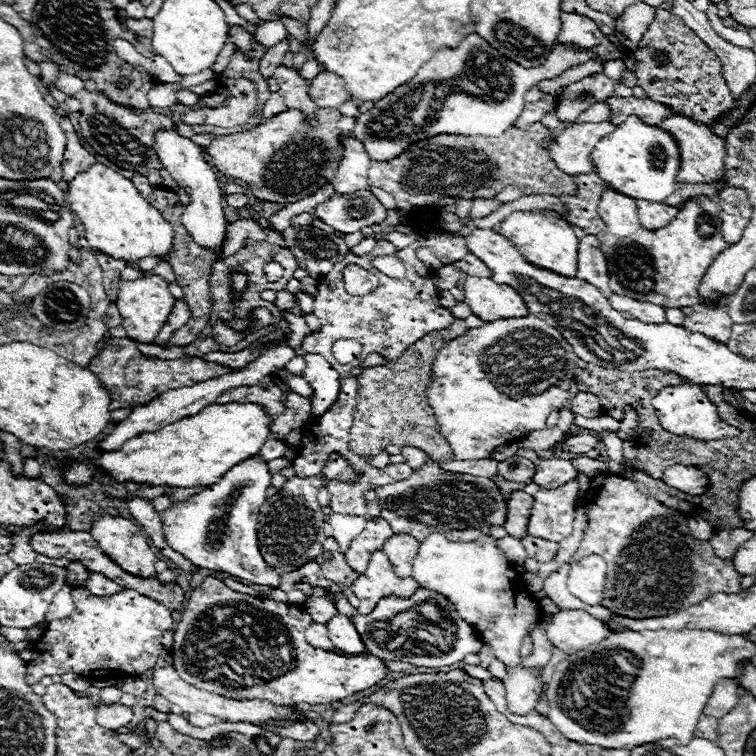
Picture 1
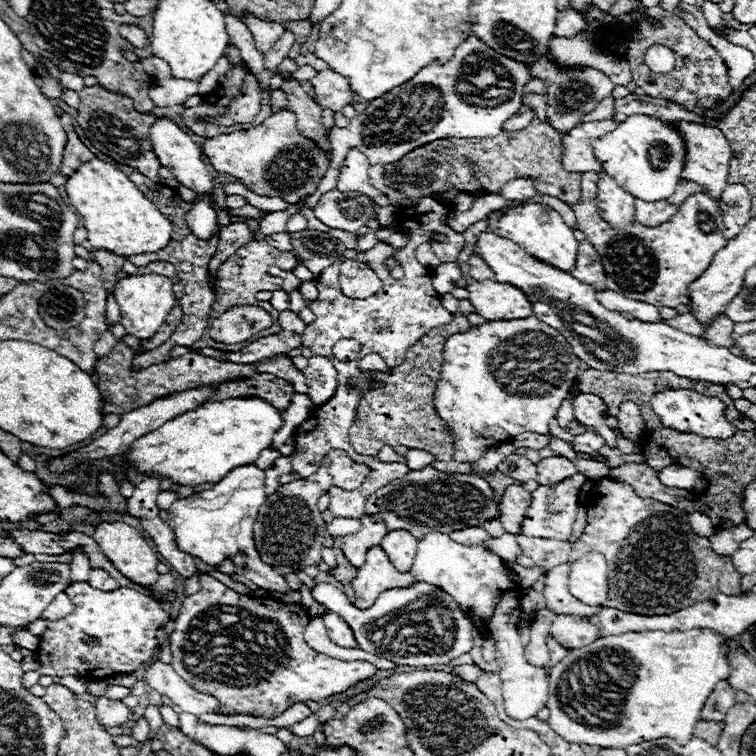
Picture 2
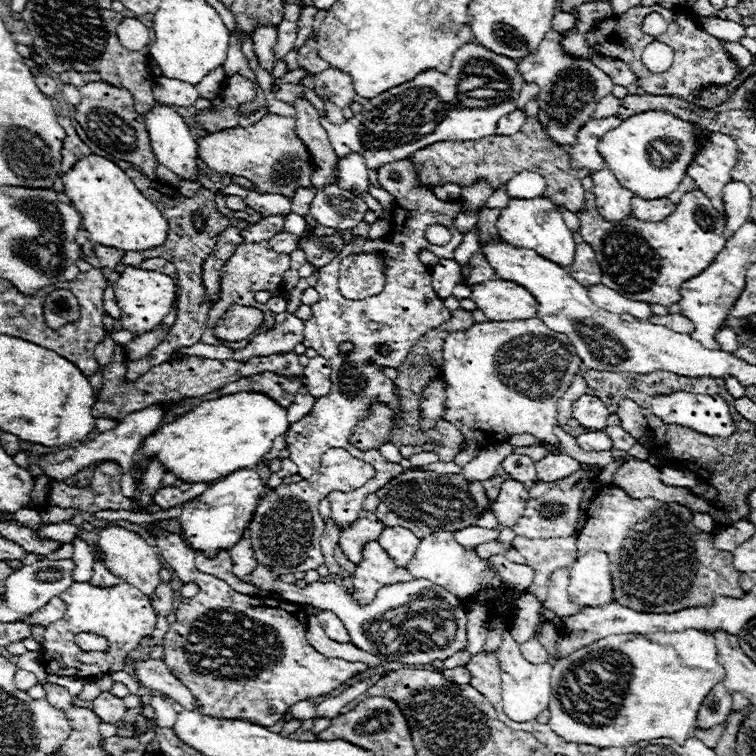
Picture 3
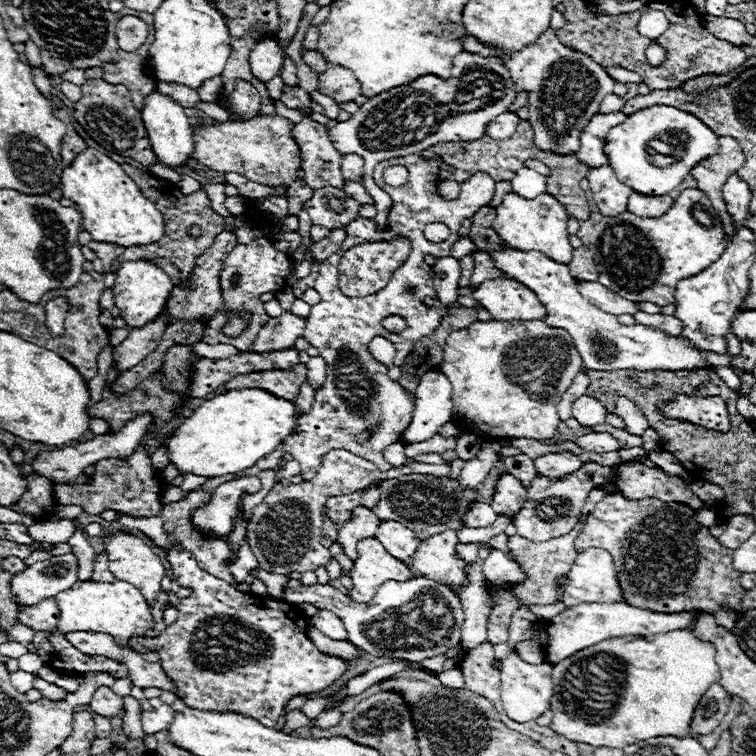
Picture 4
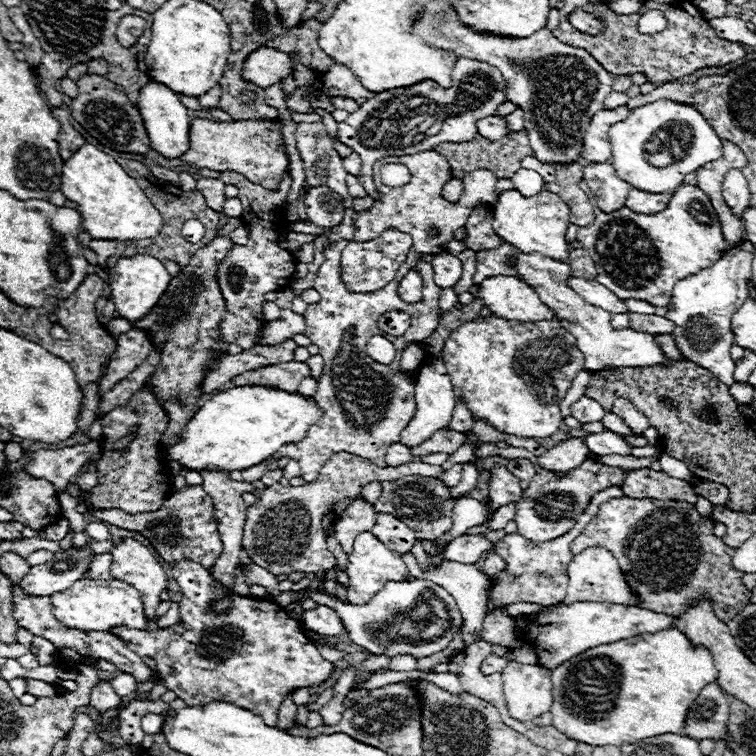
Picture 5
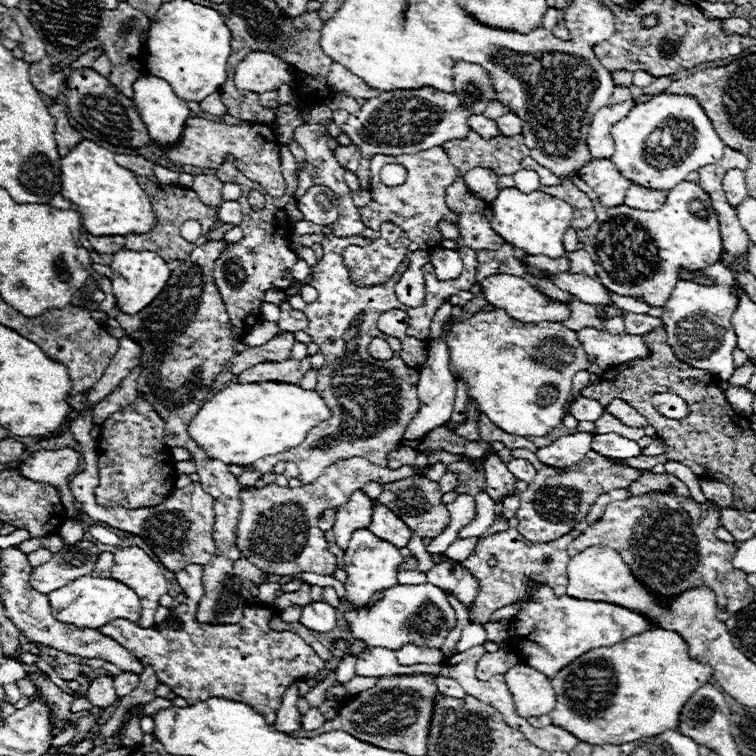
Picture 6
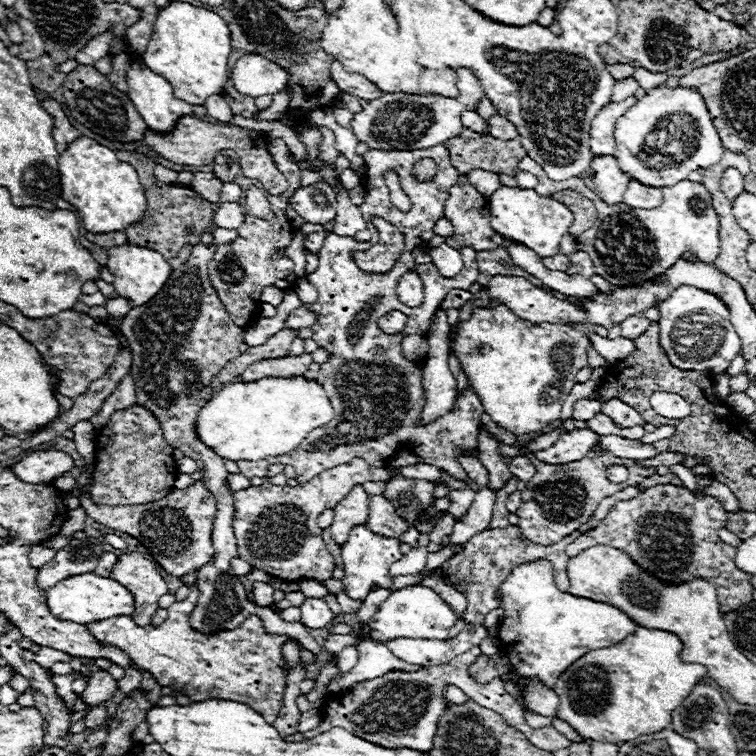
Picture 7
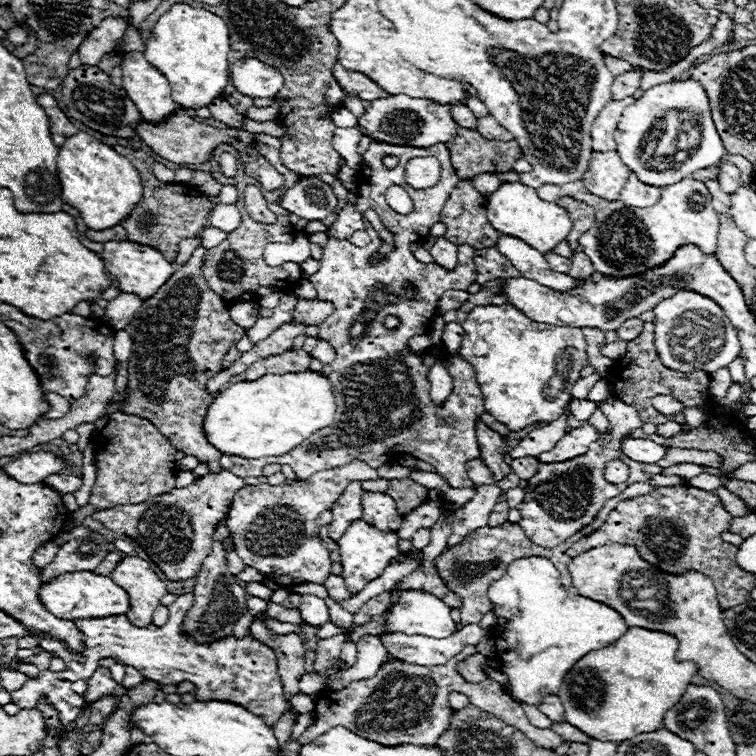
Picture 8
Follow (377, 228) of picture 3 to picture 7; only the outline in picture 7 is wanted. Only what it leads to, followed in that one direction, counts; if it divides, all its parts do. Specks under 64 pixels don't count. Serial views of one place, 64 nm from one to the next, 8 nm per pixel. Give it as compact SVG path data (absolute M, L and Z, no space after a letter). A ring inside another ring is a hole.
M458 70L456 80L460 90L458 98L386 92L384 96L370 100L362 112L354 114L350 130L360 142L366 142L368 148L380 150L422 150L436 144L444 144L446 140L460 136L460 112L474 110L476 104L484 98L484 90L480 88L480 82L476 82L476 76L470 70Z

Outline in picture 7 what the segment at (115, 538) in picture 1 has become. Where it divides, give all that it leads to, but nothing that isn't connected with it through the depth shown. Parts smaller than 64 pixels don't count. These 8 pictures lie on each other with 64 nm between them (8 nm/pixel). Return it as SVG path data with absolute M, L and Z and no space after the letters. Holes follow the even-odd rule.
M128 552L118 556L110 578L116 578L116 582L132 590L132 596L136 598L136 610L132 614L132 620L138 626L148 626L154 612L158 610L158 598L168 594L168 586L154 568L154 564L138 552Z

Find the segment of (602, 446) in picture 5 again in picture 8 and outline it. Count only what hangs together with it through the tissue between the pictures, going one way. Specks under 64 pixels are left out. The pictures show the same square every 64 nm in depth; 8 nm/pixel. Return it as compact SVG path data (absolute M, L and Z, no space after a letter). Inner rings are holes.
M628 438L622 444L624 454L628 454L628 458L636 460L636 462L644 462L644 464L656 464L658 460L662 460L666 456L666 446L654 444L652 440L642 440L642 438Z

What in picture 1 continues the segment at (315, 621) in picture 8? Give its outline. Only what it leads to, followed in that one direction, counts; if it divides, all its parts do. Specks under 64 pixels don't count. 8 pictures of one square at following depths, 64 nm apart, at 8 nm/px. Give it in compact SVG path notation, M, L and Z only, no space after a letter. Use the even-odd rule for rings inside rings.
M336 614L328 620L328 636L332 640L332 644L344 652L364 652L364 646L362 646L362 640L358 638L352 622L342 616L342 614Z

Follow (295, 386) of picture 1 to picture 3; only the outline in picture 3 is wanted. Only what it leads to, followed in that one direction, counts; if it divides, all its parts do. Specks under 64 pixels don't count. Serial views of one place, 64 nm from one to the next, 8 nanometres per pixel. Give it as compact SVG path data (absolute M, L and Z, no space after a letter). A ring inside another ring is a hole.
M116 346L112 362L106 364L102 372L102 390L98 394L98 400L92 408L92 414L96 418L112 418L116 422L122 422L128 414L138 412L140 408L148 408L152 404L158 406L172 406L178 404L184 398L200 398L204 394L210 394L214 390L220 390L224 384L234 382L242 376L252 376L258 372L276 372L284 376L302 376L302 364L298 362L298 354L288 352L288 354L270 354L270 356L260 356L260 358L250 358L246 362L242 360L210 360L210 358L198 358L198 356L184 356L180 360L172 360L166 364L160 364L136 382L124 382L126 374L126 364L124 364L124 354L122 346Z

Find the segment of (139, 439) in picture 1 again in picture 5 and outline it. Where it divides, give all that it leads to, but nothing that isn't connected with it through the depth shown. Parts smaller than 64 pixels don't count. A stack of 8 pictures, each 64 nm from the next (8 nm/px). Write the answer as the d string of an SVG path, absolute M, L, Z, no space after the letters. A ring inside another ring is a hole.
M232 386L214 394L186 424L182 442L170 447L170 460L190 470L246 470L278 452L284 444L300 442L310 424L324 412L314 398L270 386Z

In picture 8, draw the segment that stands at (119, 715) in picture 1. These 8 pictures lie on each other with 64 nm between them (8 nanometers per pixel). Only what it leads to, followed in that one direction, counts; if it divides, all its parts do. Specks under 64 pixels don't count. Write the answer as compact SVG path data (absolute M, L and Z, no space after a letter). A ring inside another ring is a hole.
M98 666L96 672L92 674L92 678L88 680L88 690L84 692L84 700L86 702L96 702L98 698L106 696L106 694L112 694L116 690L116 682L112 680L112 674L108 668L104 666Z

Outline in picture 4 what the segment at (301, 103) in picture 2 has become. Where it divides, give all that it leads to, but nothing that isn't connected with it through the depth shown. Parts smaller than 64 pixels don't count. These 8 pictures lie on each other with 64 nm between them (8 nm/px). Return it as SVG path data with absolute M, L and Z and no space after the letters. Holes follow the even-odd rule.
M304 118L292 128L292 136L296 138L296 144L300 148L306 184L312 190L324 186L344 188L340 170L342 154L334 148L328 130L322 124Z

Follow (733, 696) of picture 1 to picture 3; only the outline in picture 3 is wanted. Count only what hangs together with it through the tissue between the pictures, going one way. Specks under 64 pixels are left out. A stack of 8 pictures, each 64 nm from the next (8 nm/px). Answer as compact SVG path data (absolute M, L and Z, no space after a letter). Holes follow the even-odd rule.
M714 690L708 694L708 698L702 702L696 718L696 726L702 730L708 730L712 726L718 726L726 720L728 712L732 708L732 696L726 694L716 694Z

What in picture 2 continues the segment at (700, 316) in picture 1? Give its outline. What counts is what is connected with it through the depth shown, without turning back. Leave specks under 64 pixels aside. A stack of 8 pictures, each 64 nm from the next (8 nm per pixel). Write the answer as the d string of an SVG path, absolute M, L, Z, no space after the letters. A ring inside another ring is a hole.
M676 314L674 318L670 318L670 320L662 318L660 322L668 322L668 326L672 326L676 330L684 330L686 334L696 334L696 336L702 334L702 326L692 314ZM720 316L720 318L716 318L716 322L704 332L704 336L706 336L708 340L712 340L716 346L732 348L732 346L734 346L732 328L734 328L734 322L732 322L728 316Z

